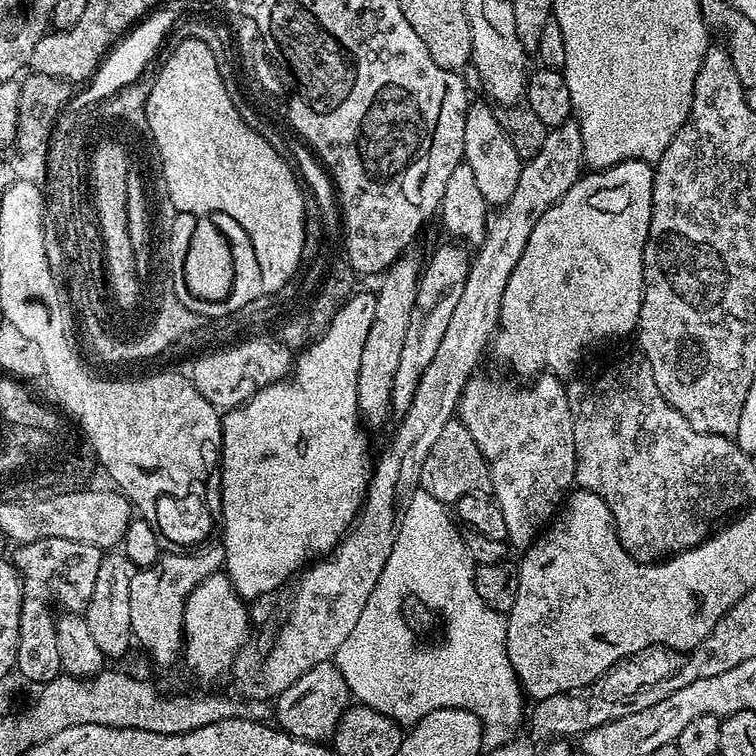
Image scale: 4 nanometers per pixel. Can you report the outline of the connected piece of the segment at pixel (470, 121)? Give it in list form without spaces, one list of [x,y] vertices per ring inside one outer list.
[[[469,103],[465,112],[466,138],[463,163],[474,170],[474,179],[478,182],[478,190],[482,190],[484,201],[489,206],[499,206],[507,202],[510,194],[514,194],[514,186],[518,186],[522,161],[518,158],[518,150],[514,150],[514,145],[510,138],[506,138],[498,122],[497,109],[491,103],[483,103]]]

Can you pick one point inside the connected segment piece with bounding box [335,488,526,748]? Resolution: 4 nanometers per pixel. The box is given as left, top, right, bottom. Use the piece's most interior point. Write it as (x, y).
(427, 641)

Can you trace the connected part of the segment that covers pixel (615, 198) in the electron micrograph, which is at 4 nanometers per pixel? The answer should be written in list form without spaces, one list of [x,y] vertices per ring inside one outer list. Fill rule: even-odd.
[[[623,160],[609,168],[589,171],[562,194],[562,198],[534,226],[530,234],[530,242],[526,242],[526,250],[522,250],[522,258],[518,258],[518,266],[514,266],[514,274],[510,274],[510,282],[506,282],[506,290],[500,303],[500,320],[496,333],[490,340],[490,352],[505,364],[512,372],[520,376],[535,377],[545,369],[561,378],[571,370],[572,364],[580,360],[580,348],[588,348],[599,340],[612,340],[615,336],[628,336],[636,332],[636,323],[640,317],[640,303],[644,297],[644,247],[648,241],[650,218],[652,217],[652,174],[654,168],[646,160]]]

